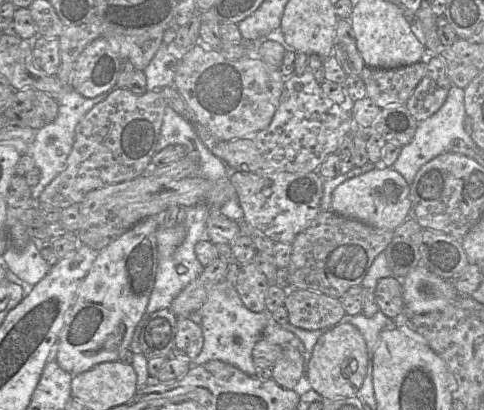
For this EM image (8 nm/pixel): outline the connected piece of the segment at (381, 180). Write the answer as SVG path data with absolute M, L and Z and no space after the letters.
M392 168L374 169L340 184L332 193L331 209L373 227L394 230L411 216L410 184Z

